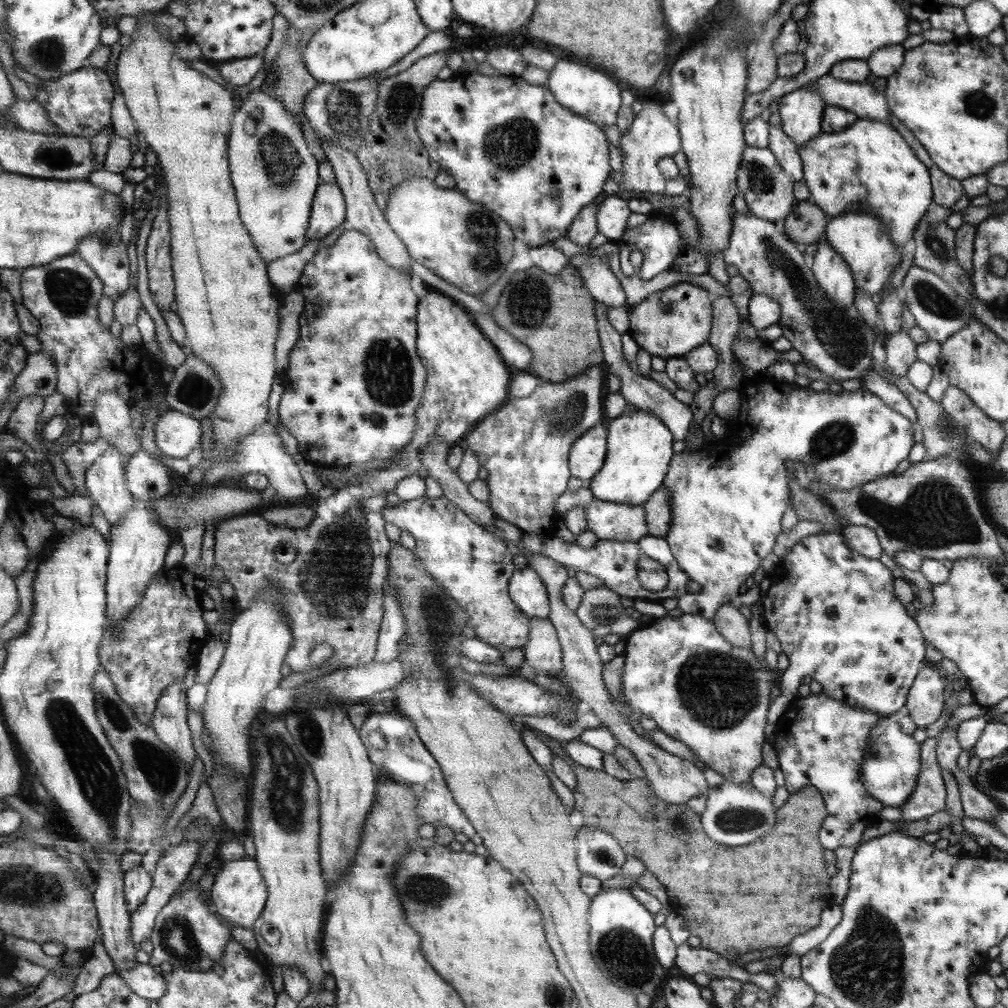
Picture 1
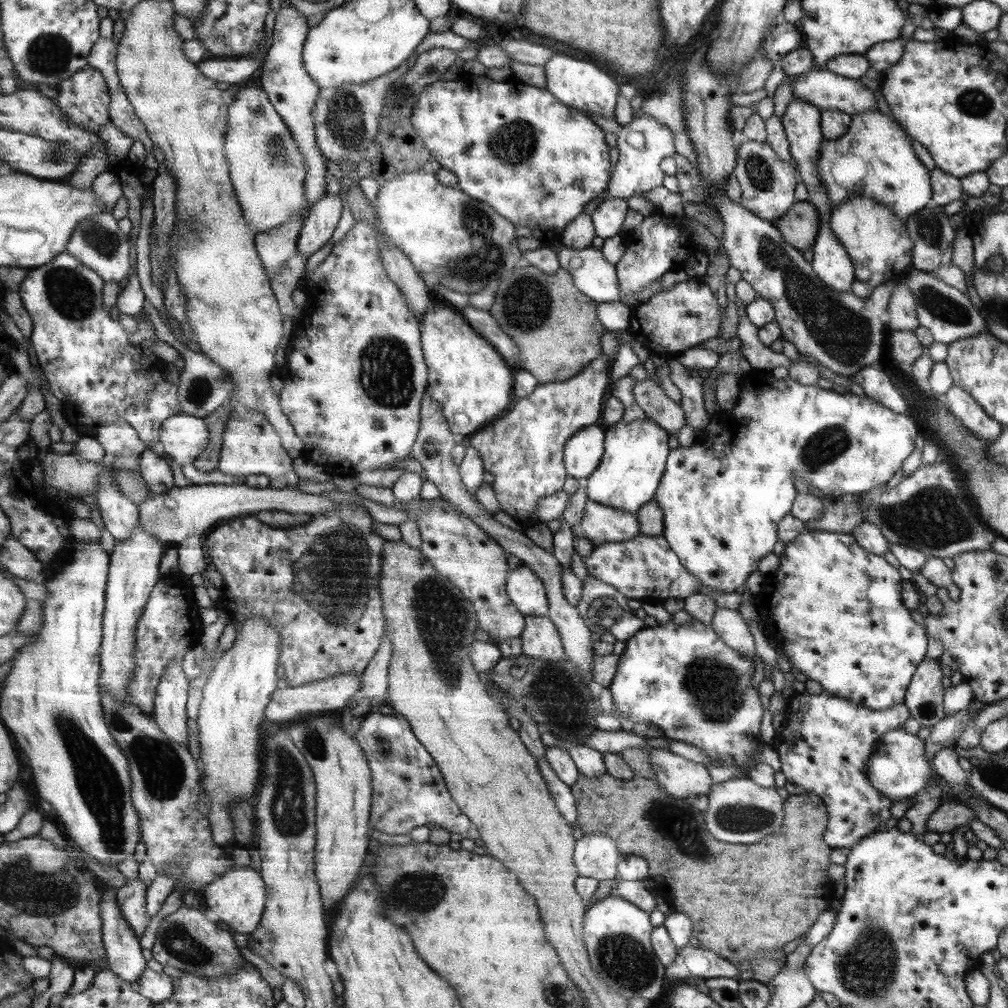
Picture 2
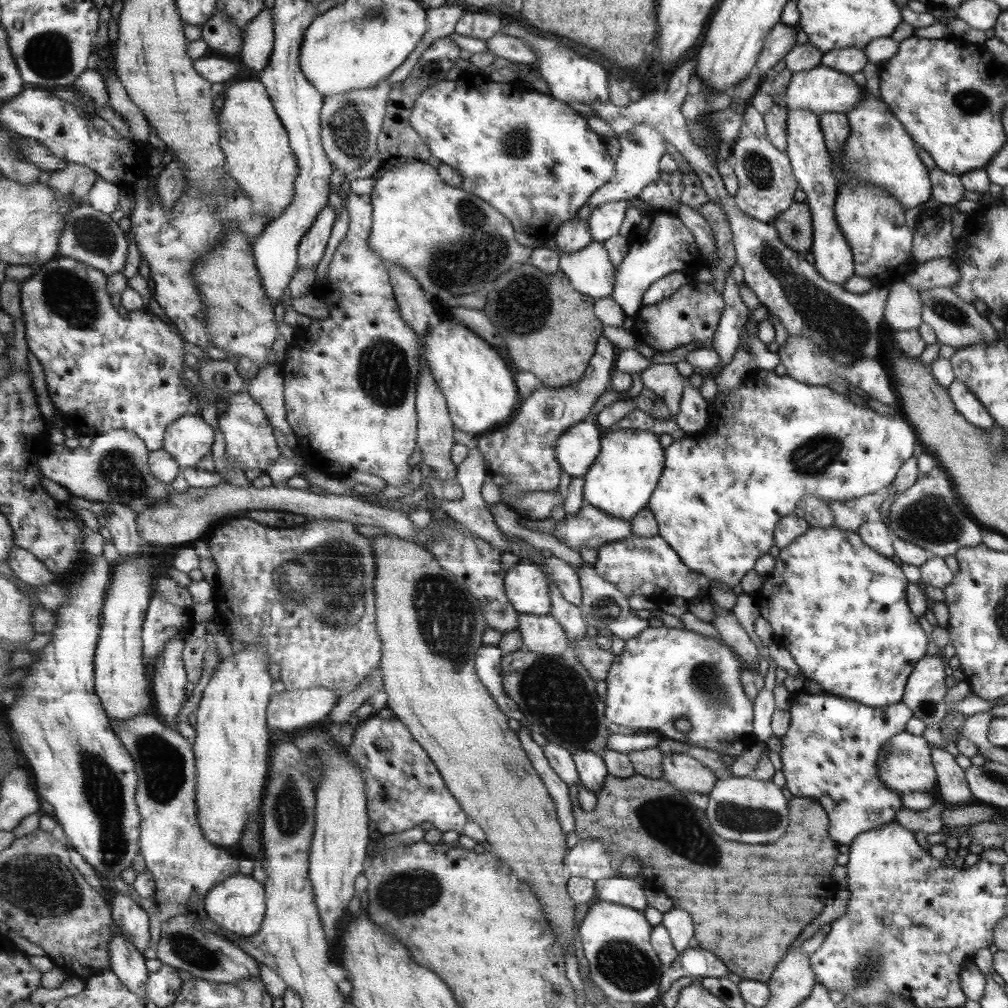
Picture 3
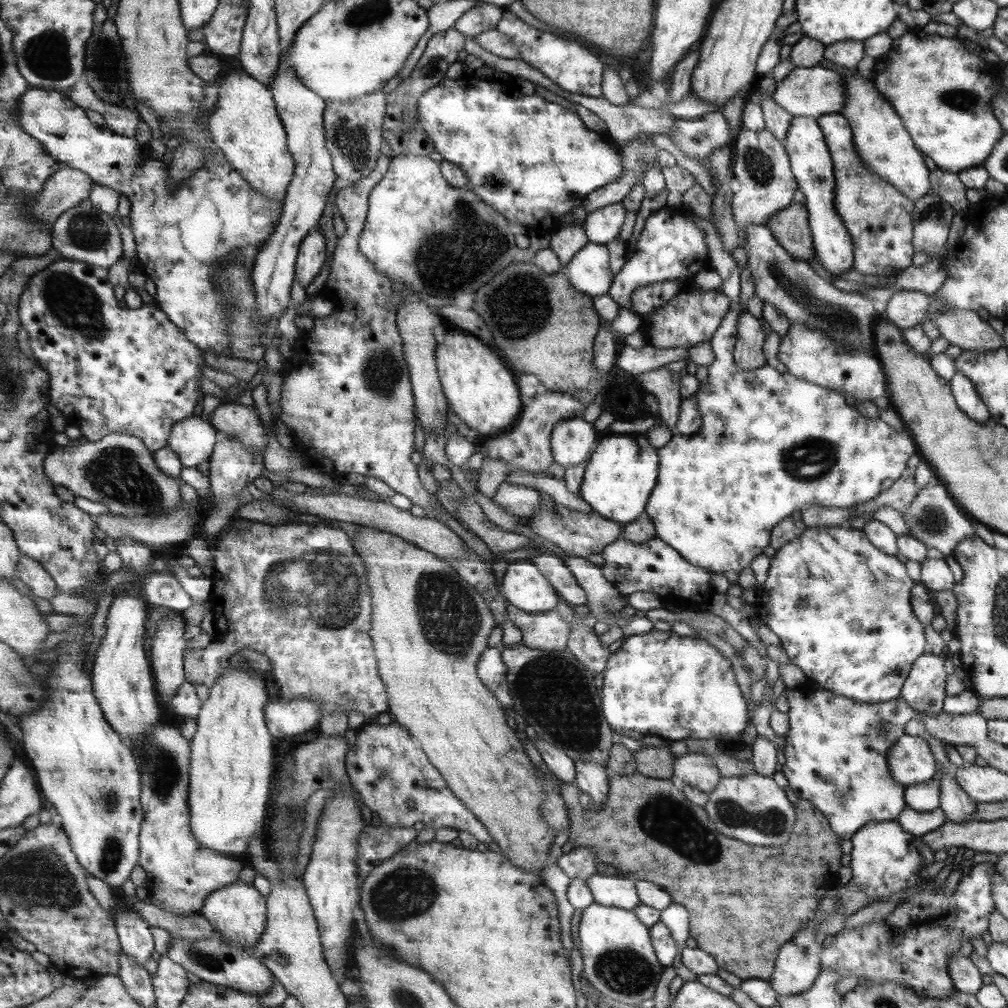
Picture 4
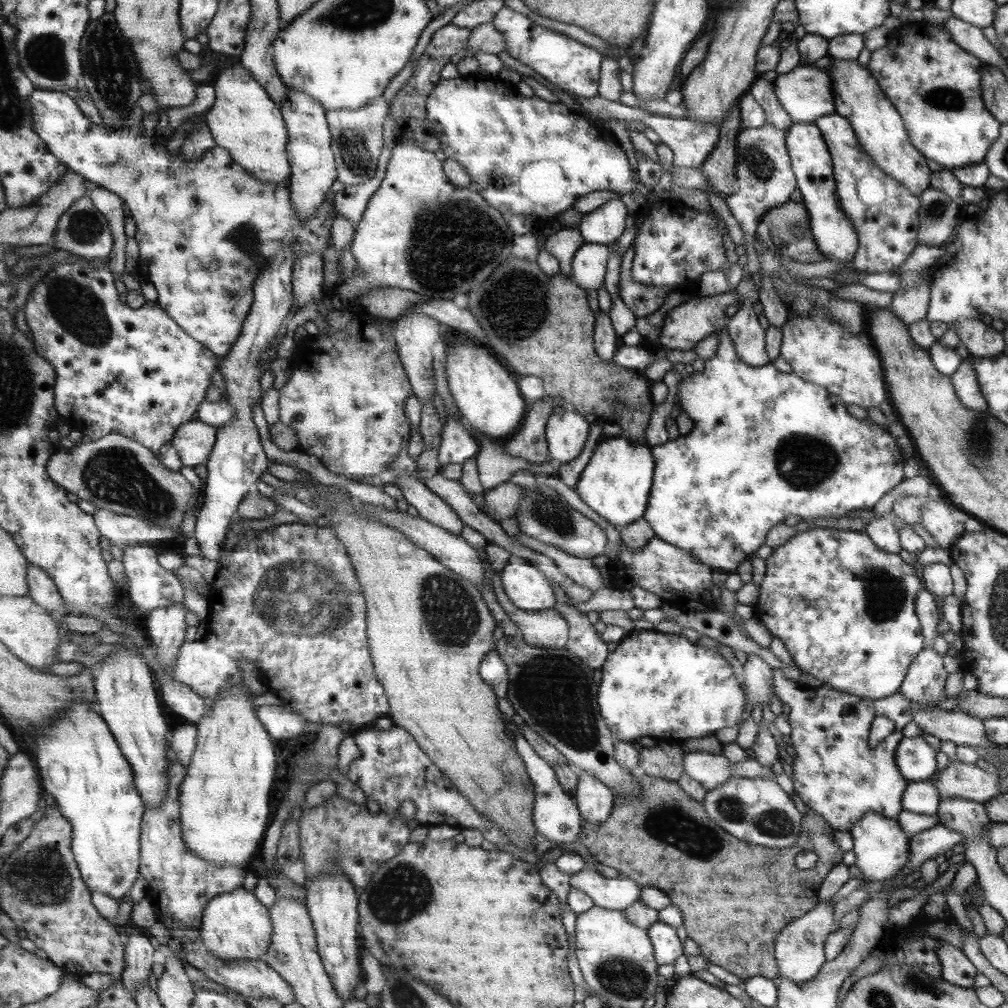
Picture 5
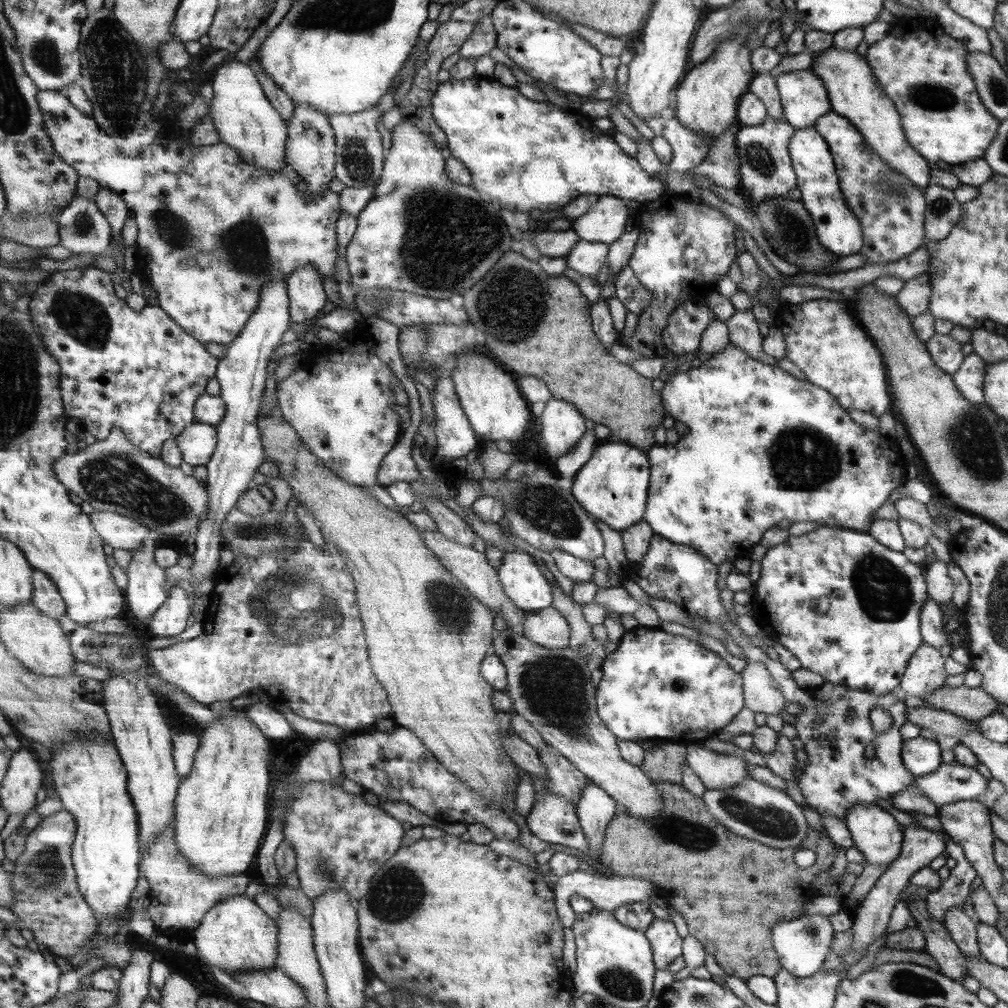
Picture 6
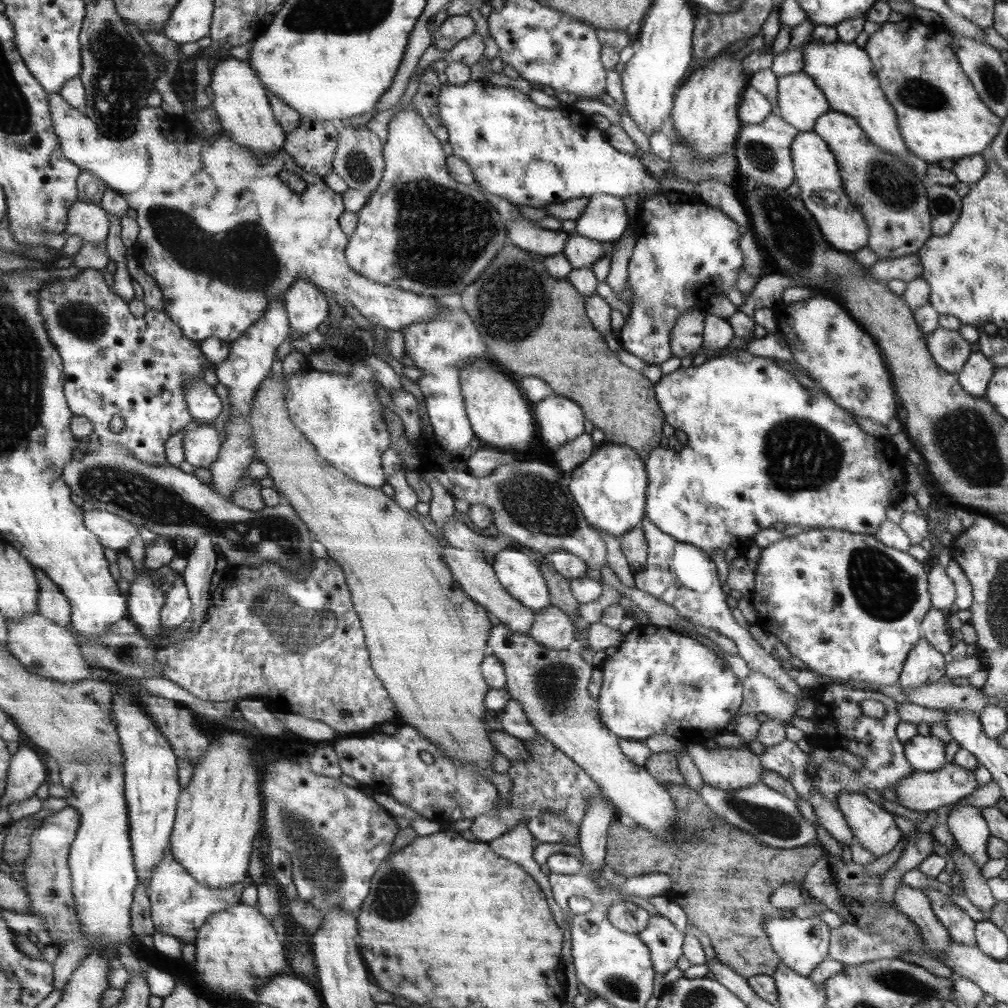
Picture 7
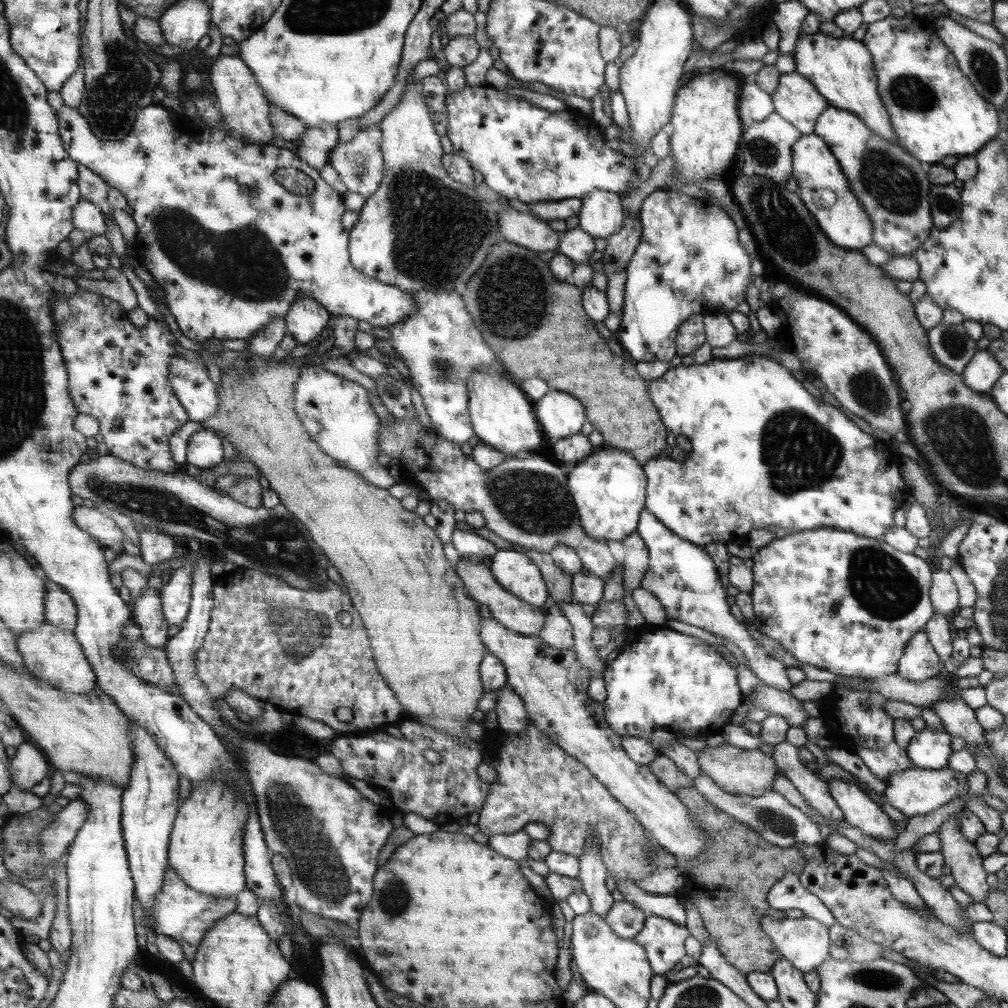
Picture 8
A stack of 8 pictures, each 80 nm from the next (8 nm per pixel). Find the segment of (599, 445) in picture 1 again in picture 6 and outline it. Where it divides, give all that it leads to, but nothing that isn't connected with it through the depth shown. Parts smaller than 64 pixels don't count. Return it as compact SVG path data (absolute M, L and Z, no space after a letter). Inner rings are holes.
M550 399L537 419L537 437L548 464L570 451L585 434L585 420L567 401Z

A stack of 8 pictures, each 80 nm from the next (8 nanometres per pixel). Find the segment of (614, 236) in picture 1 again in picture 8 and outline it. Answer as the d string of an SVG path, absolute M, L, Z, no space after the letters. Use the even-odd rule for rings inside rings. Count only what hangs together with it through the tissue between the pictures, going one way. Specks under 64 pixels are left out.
M606 190L586 192L577 212L578 227L593 238L610 237L621 227L624 217L621 199Z

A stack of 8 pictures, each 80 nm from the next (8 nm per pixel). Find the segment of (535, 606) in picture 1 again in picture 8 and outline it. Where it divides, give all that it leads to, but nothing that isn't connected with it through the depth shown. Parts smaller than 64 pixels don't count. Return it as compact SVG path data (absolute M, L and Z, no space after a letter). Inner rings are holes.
M499 549L488 569L494 579L520 601L542 608L547 598L546 581L530 557L511 549Z

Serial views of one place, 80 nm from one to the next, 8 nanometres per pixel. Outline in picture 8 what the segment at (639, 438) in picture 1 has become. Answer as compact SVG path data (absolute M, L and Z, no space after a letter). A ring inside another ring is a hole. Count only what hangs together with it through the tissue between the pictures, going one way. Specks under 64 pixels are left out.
M609 447L595 449L589 456L577 463L573 470L566 474L566 478L570 495L573 497L574 506L578 511L581 527L587 536L597 542L622 541L626 536L637 531L638 516L645 506L646 474L629 452Z

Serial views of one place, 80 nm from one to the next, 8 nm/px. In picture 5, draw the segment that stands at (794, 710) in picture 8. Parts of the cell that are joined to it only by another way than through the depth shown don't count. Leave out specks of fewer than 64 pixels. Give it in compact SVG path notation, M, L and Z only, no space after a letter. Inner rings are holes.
M749 653L742 666L742 679L746 688L747 702L751 706L765 706L774 695L771 691L772 668L757 655Z

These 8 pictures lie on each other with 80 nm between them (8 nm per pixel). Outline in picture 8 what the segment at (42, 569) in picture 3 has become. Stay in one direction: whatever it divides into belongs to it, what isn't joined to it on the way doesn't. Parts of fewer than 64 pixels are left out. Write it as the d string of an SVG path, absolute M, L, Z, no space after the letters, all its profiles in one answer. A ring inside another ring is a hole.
M47 579L47 584L46 619L63 630L74 631L79 620L75 599L56 582Z

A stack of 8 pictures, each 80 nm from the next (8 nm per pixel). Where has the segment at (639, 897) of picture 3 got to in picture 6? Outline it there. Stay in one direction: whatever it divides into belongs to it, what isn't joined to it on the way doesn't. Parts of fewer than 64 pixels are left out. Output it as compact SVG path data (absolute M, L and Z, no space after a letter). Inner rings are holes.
M576 869L574 872L557 877L555 882L555 911L559 910L559 920L563 920L563 927L569 928L575 918L575 914L569 904L569 899L573 895L582 896L591 902L593 908L612 912L614 908L629 902L645 902L650 898L650 894L659 893L655 884L649 880L637 880L637 878L595 878L591 874Z

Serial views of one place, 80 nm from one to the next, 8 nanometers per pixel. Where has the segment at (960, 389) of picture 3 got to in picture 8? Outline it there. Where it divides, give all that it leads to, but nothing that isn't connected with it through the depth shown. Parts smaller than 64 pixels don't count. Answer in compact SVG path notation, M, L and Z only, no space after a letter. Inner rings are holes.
M977 350L961 376L973 392L989 394L992 384L1001 377L1001 373L1003 373L1001 366L993 356L989 356L989 352Z

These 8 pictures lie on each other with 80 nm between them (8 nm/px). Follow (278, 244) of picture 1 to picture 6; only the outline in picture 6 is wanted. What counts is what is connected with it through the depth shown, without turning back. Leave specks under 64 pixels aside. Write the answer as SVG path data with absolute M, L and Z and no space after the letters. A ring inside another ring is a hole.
M232 61L221 65L214 72L211 80L214 96L209 105L209 115L214 118L217 132L221 140L236 148L240 155L251 164L259 168L267 169L272 173L280 171L286 164L286 144L287 144L287 123L279 112L275 110L274 104L267 98L262 82L258 74L250 65L240 61Z

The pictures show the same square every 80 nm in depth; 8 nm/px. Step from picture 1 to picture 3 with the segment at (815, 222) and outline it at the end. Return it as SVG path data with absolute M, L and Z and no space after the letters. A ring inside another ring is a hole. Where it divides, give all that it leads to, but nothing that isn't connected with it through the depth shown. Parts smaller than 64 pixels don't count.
M804 202L790 204L790 207L776 216L771 224L775 227L776 233L778 234L777 238L787 246L787 248L794 250L797 256L803 258L805 254L810 252L813 243L812 215L808 205Z

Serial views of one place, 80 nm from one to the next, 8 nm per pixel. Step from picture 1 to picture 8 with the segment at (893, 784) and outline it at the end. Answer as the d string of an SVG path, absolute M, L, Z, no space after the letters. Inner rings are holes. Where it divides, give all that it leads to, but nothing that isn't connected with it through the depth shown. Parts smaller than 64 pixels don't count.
M925 726L911 737L905 751L913 766L935 771L947 767L952 753L949 746L951 736L944 727L938 730Z

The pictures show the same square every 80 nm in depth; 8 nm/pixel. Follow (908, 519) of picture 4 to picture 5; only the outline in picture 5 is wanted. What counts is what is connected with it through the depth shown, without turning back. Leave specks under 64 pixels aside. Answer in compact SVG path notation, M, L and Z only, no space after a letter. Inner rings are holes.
M929 498L921 506L920 522L918 523L933 536L941 550L949 549L963 534L963 526L959 522L955 522L951 518L951 514L949 514L949 504L943 498L941 500L935 500L935 502L931 502Z

